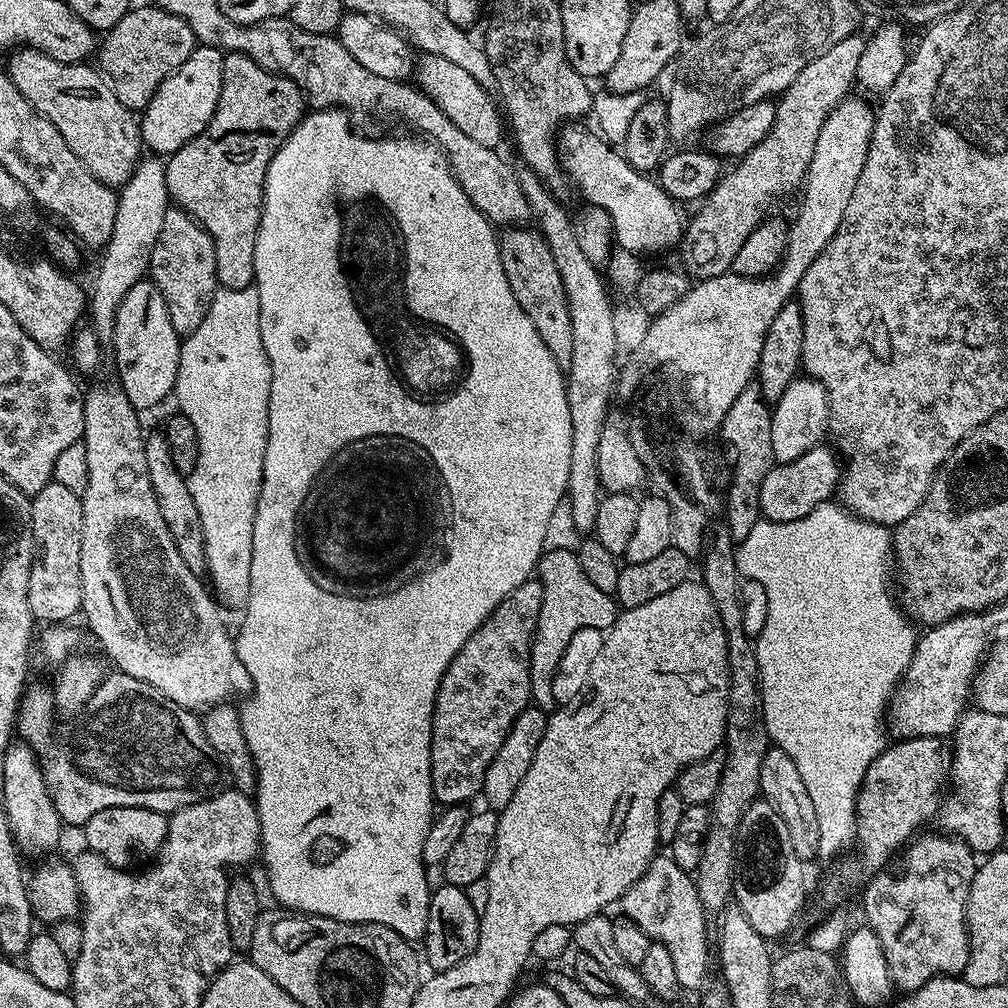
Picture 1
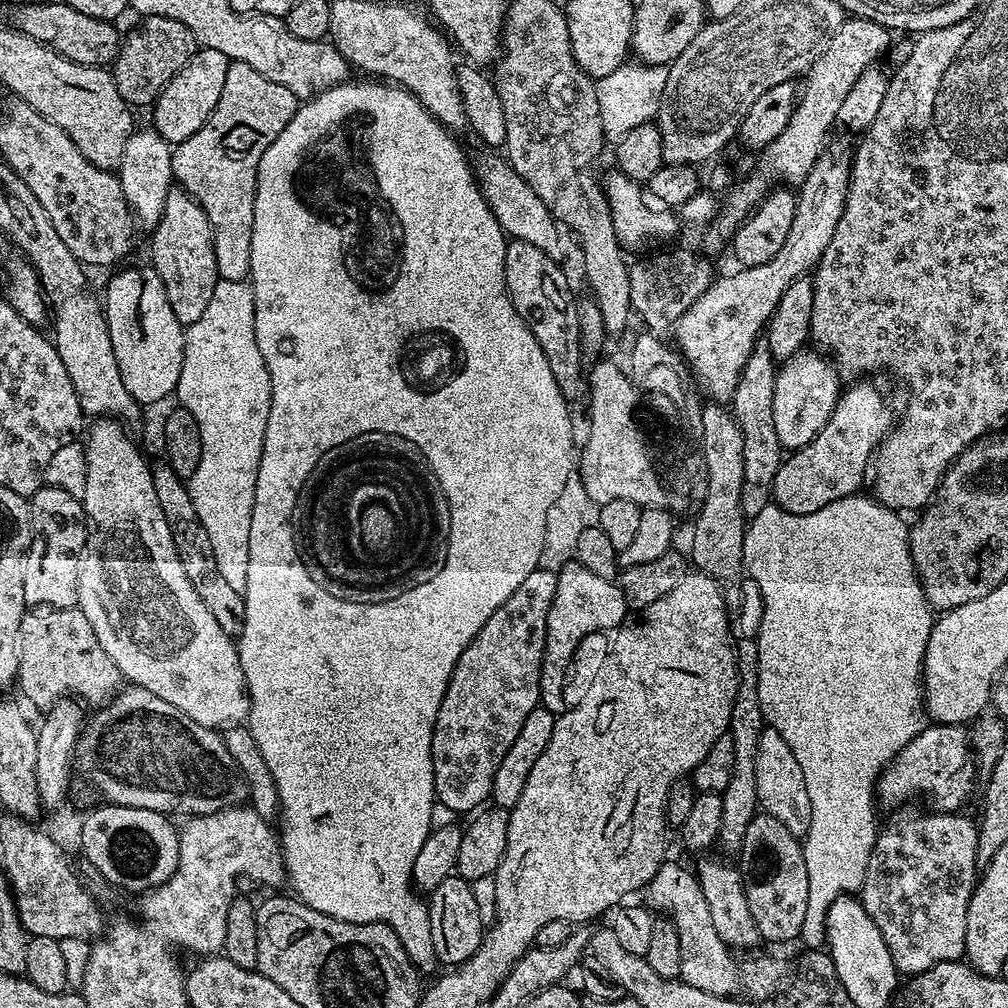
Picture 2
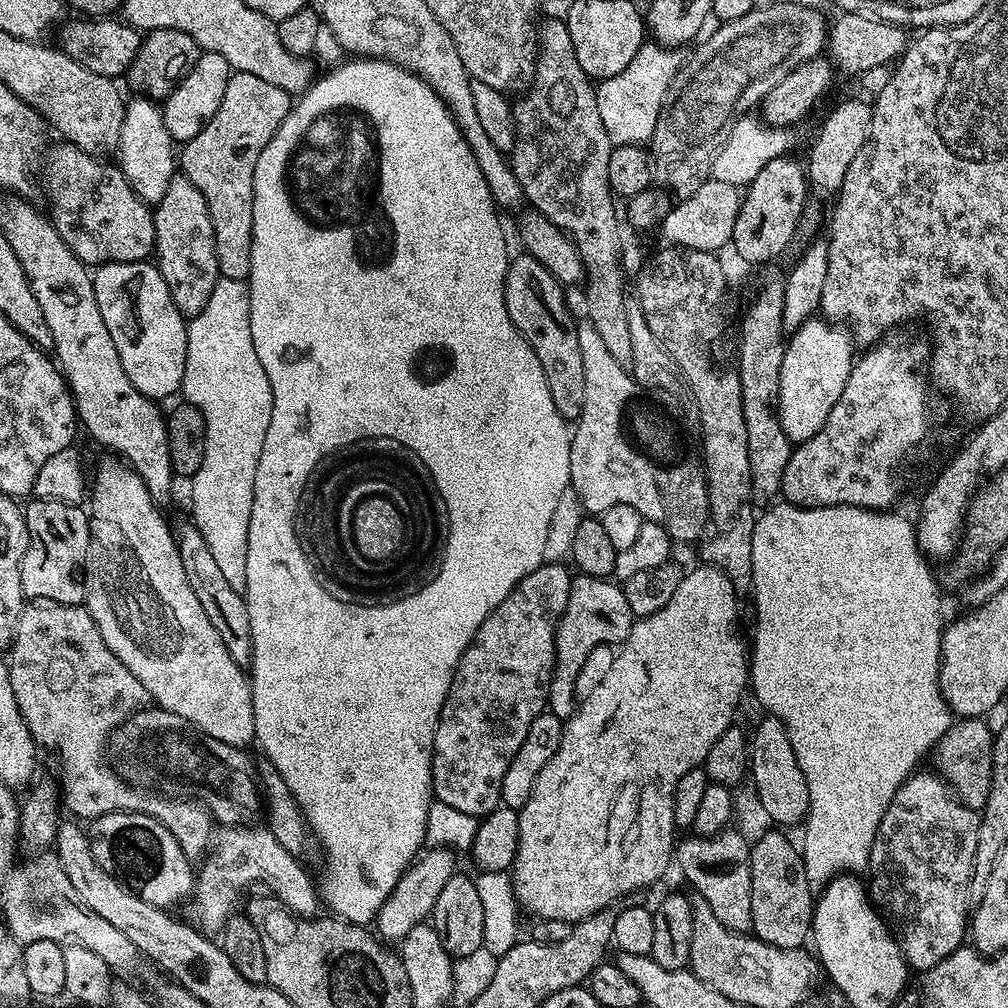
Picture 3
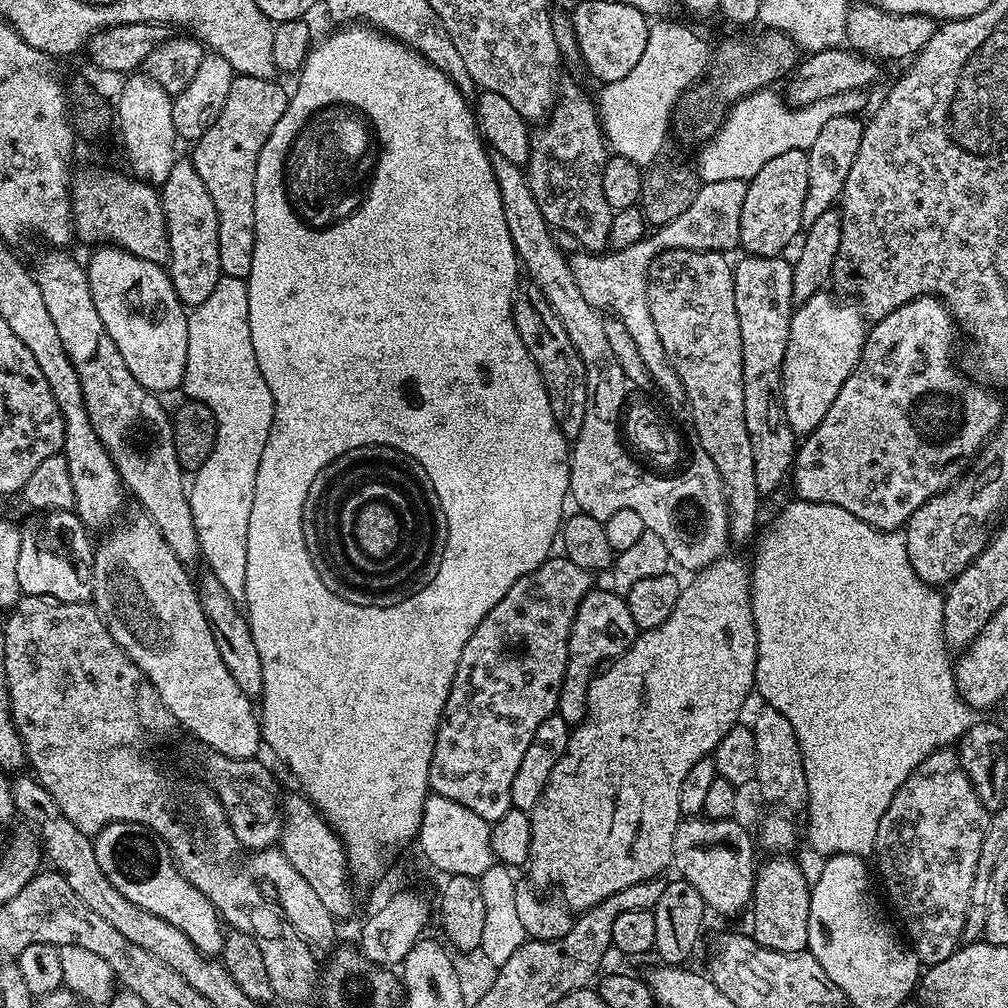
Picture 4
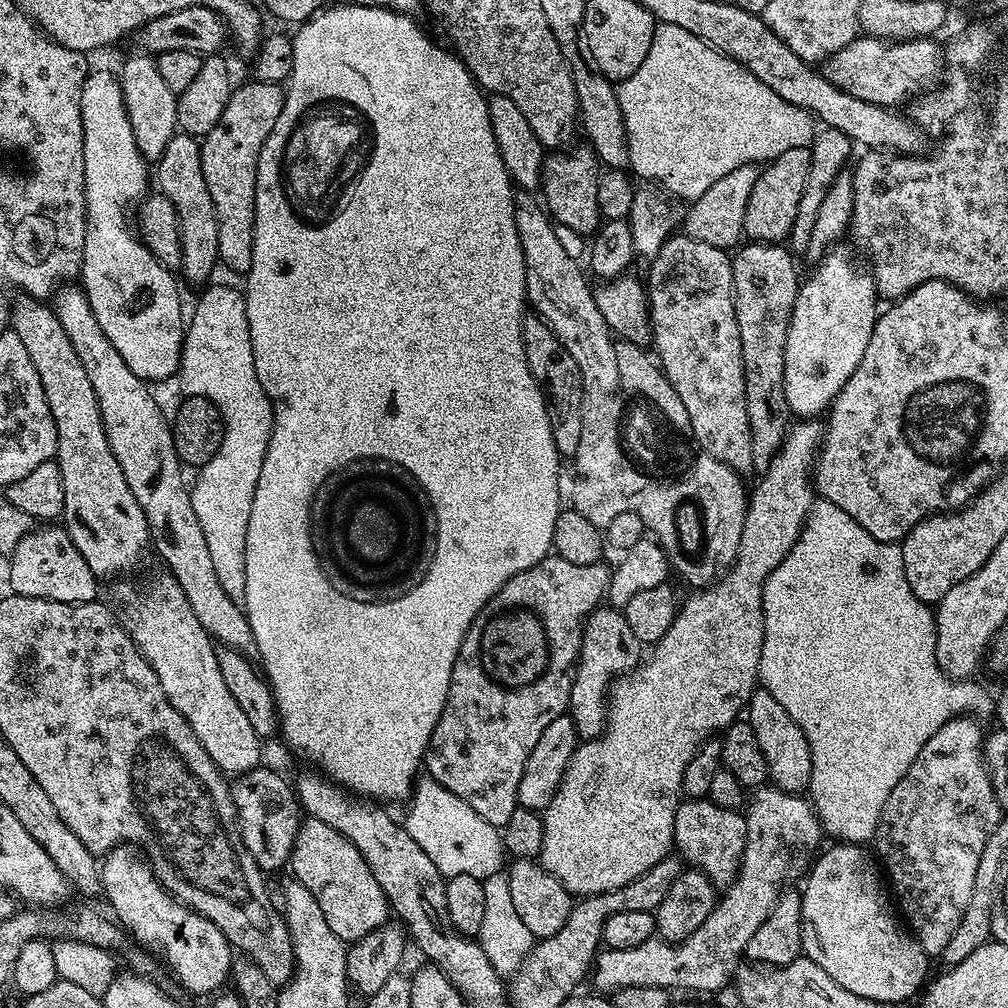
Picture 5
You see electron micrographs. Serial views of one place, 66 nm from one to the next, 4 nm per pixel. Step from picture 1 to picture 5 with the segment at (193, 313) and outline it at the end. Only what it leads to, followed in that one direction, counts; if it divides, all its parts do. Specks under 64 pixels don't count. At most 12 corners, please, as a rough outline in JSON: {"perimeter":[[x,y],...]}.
{"perimeter":[[177,131],[154,164],[180,219],[179,271],[204,286],[218,268],[214,198],[200,140]]}

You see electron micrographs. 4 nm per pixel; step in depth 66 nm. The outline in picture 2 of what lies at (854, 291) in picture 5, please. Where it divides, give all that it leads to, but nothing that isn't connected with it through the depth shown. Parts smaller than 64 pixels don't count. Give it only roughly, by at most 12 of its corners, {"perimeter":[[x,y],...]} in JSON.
{"perimeter":[[819,351],[776,374],[774,430],[806,446],[831,418],[842,377]]}

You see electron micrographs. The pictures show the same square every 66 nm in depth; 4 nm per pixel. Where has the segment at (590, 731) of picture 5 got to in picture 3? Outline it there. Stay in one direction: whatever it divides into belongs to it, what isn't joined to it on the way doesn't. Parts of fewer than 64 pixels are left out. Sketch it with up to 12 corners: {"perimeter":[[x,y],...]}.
{"perimeter":[[573,579],[556,622],[547,711],[576,713],[592,651],[633,623],[619,583]]}

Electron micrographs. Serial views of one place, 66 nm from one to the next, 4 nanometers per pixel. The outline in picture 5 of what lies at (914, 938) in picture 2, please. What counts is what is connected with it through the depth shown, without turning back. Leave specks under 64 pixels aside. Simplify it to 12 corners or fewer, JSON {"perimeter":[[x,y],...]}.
{"perimeter":[[967,714],[878,818],[907,927],[944,953],[1002,819]]}

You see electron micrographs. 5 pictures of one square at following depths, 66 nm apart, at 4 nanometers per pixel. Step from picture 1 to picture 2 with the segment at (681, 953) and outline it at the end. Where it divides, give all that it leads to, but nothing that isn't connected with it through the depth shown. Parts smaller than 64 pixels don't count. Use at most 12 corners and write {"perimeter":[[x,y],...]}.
{"perimeter":[[661,864],[647,907],[671,920],[679,979],[715,996],[764,1000],[790,972],[745,960],[714,930],[691,867]]}

